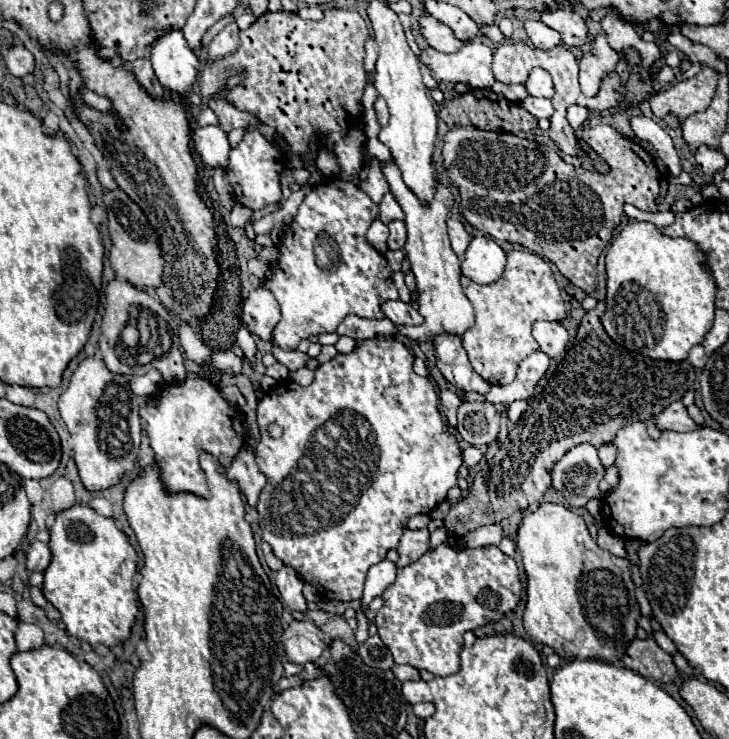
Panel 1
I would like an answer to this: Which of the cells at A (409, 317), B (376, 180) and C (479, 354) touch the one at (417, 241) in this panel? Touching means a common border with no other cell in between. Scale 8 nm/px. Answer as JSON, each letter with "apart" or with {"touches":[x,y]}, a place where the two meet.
{"A":{"touches":[420,315]},"B":{"touches":[385,178]},"C":{"touches":[470,303]}}

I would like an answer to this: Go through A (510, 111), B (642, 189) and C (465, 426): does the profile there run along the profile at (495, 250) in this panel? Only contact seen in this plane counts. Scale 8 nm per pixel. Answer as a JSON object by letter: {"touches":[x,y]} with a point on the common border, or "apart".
{"A":"apart","B":{"touches":[489,237]},"C":"apart"}

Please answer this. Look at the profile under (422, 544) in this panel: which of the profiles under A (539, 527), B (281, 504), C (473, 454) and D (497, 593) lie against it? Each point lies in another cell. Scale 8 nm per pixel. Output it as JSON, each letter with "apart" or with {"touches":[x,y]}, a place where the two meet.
{"A":"apart","B":{"touches":[400,537]},"C":"apart","D":{"touches":[414,561]}}

